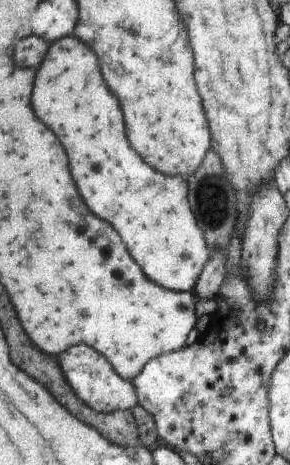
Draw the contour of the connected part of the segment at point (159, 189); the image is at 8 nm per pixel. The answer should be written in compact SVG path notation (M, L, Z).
M76 35L63 38L50 47L49 55L38 72L35 110L39 112L39 118L47 126L51 126L53 132L67 146L67 152L71 156L71 168L75 172L75 180L79 180L79 190L83 192L83 198L87 200L87 204L91 204L91 210L96 216L115 224L115 228L126 241L131 257L138 262L145 276L171 291L194 290L200 279L199 274L202 274L201 270L205 270L205 262L210 259L205 236L197 226L187 200L187 184L181 176L169 178L149 168L131 148L125 112L103 78L99 56Z

